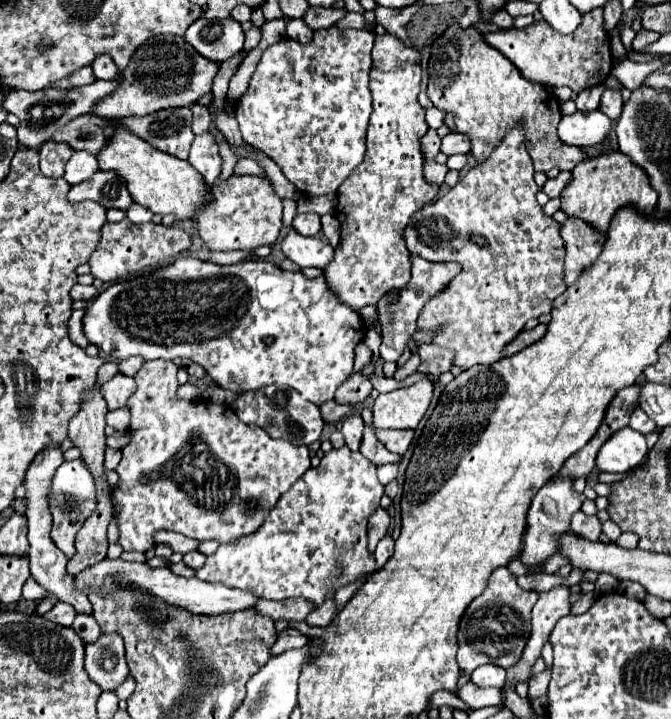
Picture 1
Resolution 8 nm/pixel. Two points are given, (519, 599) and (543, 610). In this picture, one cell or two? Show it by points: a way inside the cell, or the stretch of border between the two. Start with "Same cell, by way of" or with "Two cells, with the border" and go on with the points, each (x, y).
Two cells, with the border (507, 669), (515, 666), (524, 653), (525, 643), (528, 643), (529, 633), (532, 631), (531, 611), (534, 604), (538, 601), (539, 594)

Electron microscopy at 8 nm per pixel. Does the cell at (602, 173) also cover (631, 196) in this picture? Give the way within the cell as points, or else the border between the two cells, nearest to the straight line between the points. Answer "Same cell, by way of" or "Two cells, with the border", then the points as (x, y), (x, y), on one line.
Same cell, by way of (615, 185)

